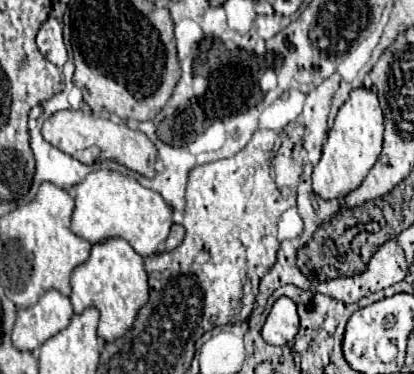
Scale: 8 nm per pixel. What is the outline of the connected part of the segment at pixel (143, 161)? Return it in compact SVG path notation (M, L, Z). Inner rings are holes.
M65 110L49 116L43 124L43 138L49 144L55 144L61 152L67 152L69 156L75 156L81 164L95 164L105 160L115 160L123 164L125 168L139 172L145 178L153 178L157 174L155 162L157 162L157 148L143 132L133 132L127 128L125 122L113 122L109 118L101 116L89 116L81 110Z

